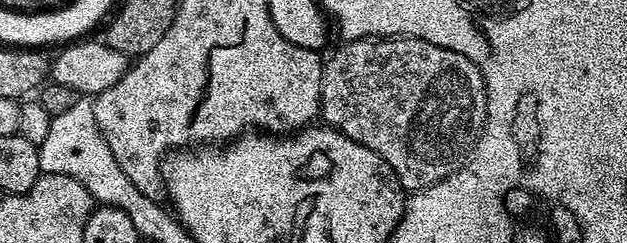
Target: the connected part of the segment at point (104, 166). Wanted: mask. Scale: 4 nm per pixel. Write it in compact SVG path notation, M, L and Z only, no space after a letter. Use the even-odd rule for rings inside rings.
M81 98L81 101L74 103L74 107L69 107L68 110L62 111L62 115L52 118L50 131L38 148L41 173L66 175L78 179L78 183L86 187L95 202L118 206L133 220L140 219L143 213L150 212L158 204L155 198L142 195L138 187L135 187L123 173L122 167L114 159L106 139L103 139L98 129L92 101L89 98Z

